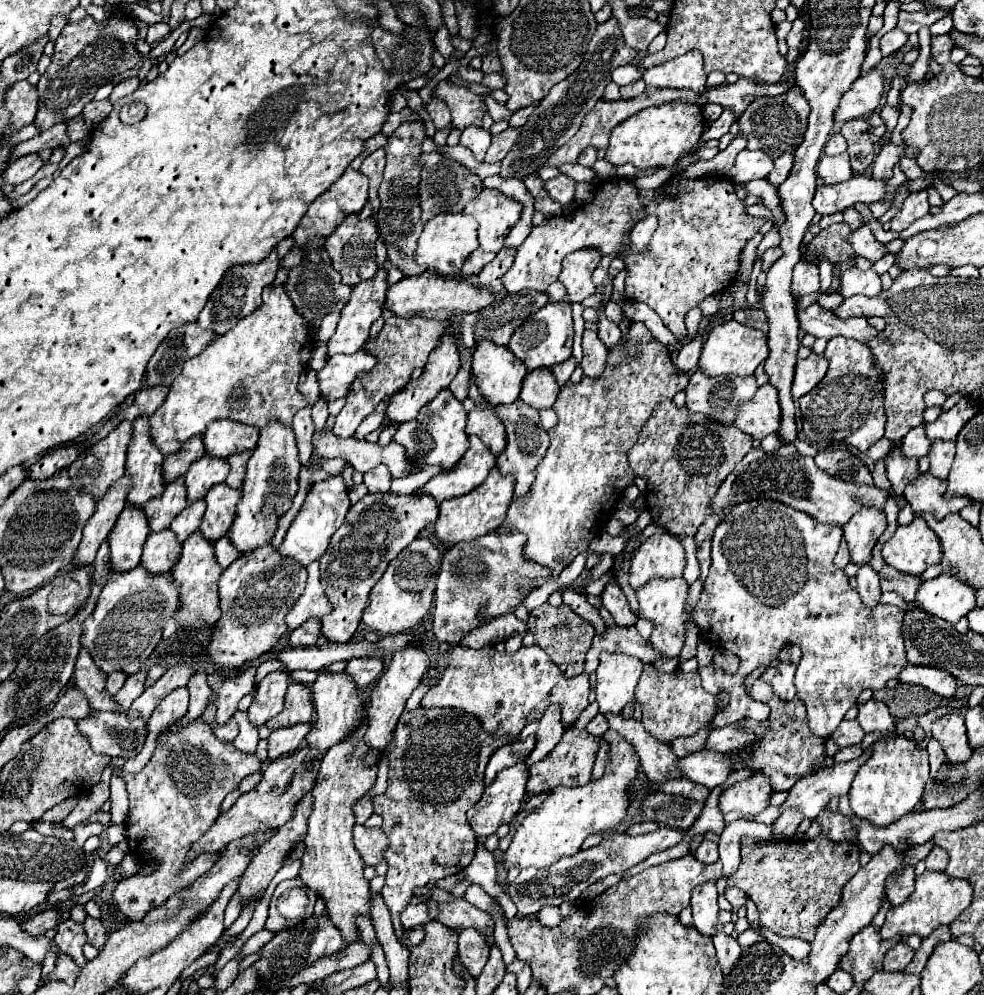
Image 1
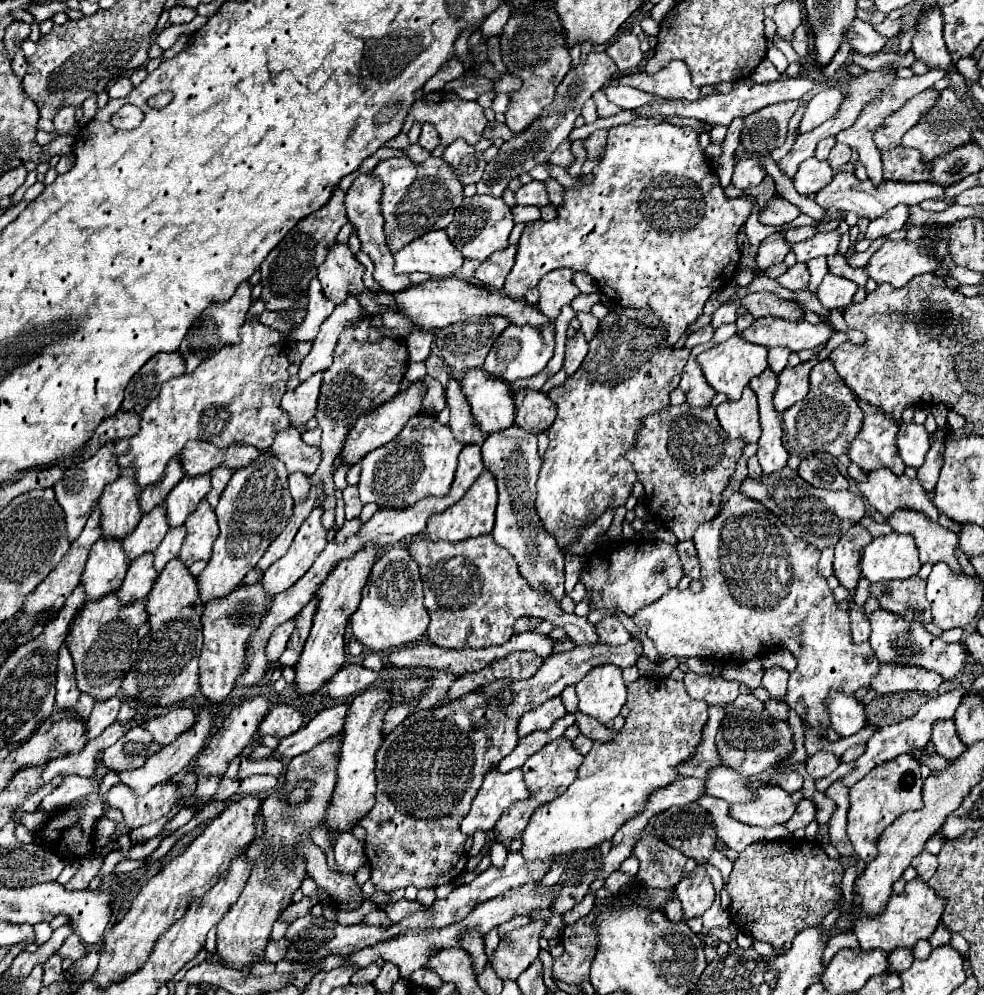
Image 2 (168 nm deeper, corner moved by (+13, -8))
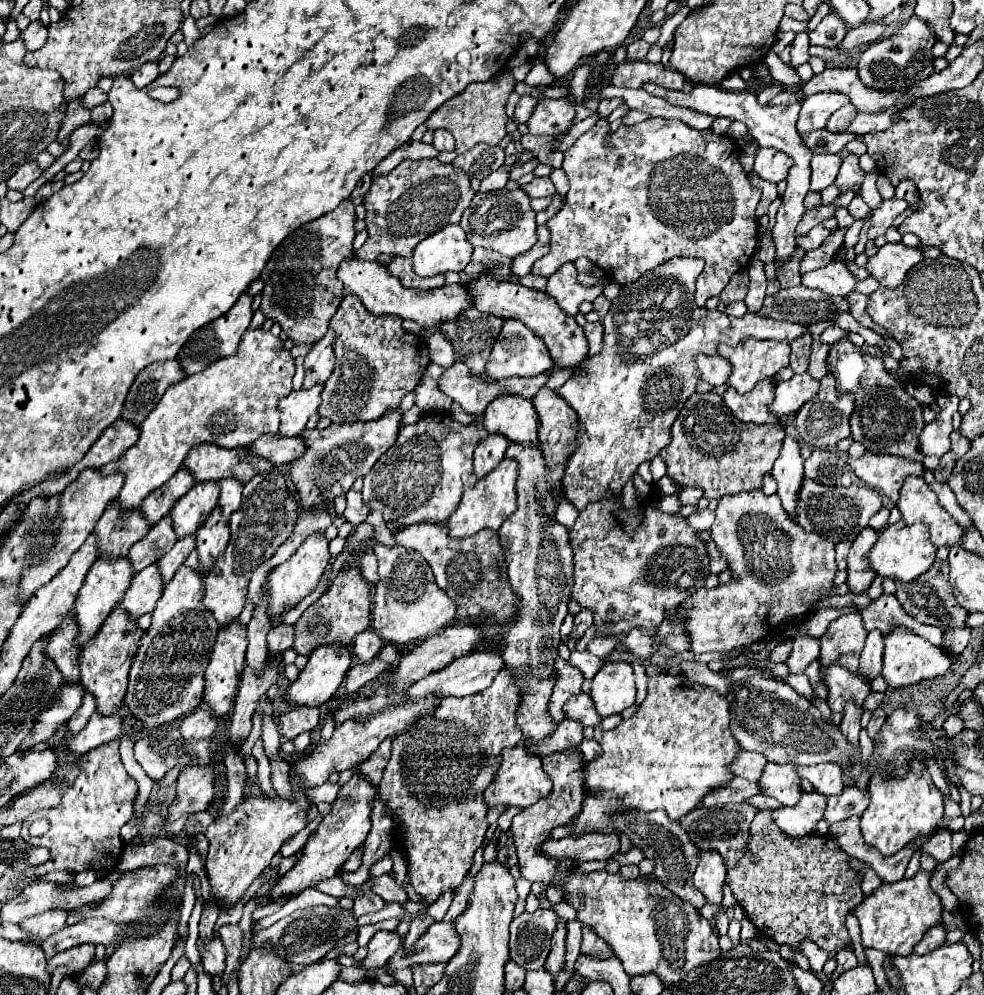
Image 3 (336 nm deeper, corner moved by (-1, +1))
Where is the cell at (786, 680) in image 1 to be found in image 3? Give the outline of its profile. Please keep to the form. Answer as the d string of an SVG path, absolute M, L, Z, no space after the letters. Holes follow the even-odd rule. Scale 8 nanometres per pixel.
M798 636L794 638L794 648L792 654L786 660L786 666L790 670L790 674L802 674L806 670L806 666L818 658L818 640L810 638L810 636Z

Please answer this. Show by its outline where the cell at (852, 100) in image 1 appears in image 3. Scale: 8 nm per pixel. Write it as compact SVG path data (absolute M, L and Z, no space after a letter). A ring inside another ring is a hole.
M820 92L806 96L802 100L802 110L798 118L798 132L824 130L828 118L842 106L850 104L850 98L840 92Z

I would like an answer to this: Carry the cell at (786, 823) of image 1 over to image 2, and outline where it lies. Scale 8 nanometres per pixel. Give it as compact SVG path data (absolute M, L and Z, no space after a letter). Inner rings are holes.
M802 799L800 803L798 803L798 807L796 807L796 813L792 815L792 821L788 821L786 823L786 829L788 831L796 831L796 829L800 829L800 827L808 827L812 821L816 821L816 805L812 803L812 801L808 801L808 799Z

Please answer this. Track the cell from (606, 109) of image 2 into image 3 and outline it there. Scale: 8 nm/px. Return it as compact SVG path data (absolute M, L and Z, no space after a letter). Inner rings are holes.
M602 98L602 100L600 100L600 106L598 106L598 114L600 114L602 118L606 118L606 116L612 114L612 110L616 110L616 108L622 106L622 104L624 104L622 98Z

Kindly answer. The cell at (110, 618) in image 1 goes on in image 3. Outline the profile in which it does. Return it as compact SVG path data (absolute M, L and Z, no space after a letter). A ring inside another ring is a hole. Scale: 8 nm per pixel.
M114 608L110 616L102 622L102 628L96 636L84 644L80 652L80 682L86 690L96 696L96 706L100 714L114 714L126 696L128 688L128 672L132 666L132 658L138 650L138 642L144 636L144 630L134 622L128 612Z

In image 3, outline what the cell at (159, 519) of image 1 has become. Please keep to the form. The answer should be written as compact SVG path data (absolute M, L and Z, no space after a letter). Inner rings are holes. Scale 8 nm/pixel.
M166 514L158 524L154 524L150 528L150 532L140 540L136 542L130 552L128 552L128 558L134 566L134 570L142 570L146 566L150 566L152 562L160 560L176 542L176 532L172 528L172 518L170 514Z

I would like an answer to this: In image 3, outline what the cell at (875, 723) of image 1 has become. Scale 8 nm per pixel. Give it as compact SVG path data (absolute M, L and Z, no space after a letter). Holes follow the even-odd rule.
M832 664L826 672L826 686L828 686L828 706L832 712L844 714L844 708L848 702L856 704L858 708L864 706L864 700L868 698L870 680L858 678L852 672L846 672L846 668L840 668Z

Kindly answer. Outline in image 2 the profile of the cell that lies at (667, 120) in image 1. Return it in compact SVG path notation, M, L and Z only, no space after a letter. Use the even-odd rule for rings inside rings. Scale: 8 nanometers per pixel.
M636 119L628 125L612 127L608 131L606 153L592 175L592 183L565 188L556 219L538 219L526 225L504 293L512 299L522 299L548 271L562 267L584 271L618 305L652 309L666 327L668 345L674 345L688 325L702 315L708 297L732 281L740 259L736 235L754 209L754 197L742 195L728 199L718 175L698 145L698 131L692 127L674 127L662 119Z

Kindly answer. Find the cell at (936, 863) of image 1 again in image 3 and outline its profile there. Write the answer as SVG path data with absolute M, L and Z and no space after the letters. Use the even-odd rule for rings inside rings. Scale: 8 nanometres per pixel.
M942 830L938 834L934 834L922 848L922 852L930 854L932 858L936 858L940 864L952 858L952 848L950 848L950 840L952 840L952 832L950 830Z

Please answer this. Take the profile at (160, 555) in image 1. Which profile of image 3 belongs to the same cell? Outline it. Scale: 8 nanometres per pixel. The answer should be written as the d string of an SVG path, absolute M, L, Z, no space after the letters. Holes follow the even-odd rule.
M158 562L150 564L148 568L140 570L134 574L130 588L126 590L124 600L120 606L134 618L138 620L142 614L152 612L156 606L156 600L160 598L164 590L164 580L158 570Z

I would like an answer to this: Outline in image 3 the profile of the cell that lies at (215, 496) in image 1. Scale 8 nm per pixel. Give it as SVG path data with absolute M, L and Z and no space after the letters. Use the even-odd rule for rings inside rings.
M216 506L206 522L196 530L196 552L200 556L200 570L210 570L218 556L226 550L226 544L230 540L230 530L228 530L228 520L222 514L222 508Z

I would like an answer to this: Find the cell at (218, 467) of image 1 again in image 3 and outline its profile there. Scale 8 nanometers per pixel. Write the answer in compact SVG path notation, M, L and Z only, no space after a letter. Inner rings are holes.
M212 480L206 484L194 484L172 508L174 532L178 538L194 534L206 520L206 514L218 504L220 488Z

